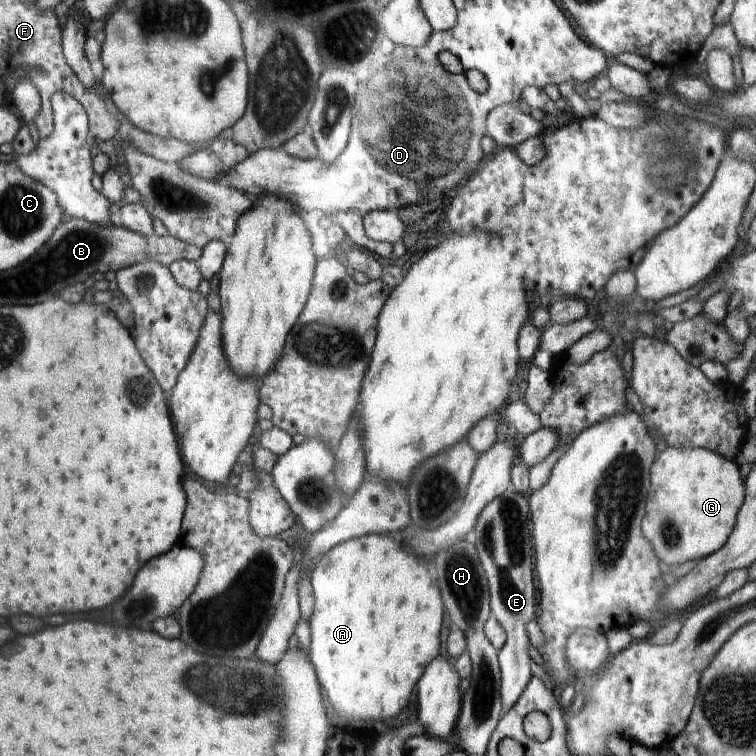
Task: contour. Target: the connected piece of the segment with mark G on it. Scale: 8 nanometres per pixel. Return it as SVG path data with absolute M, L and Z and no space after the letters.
M667 447L658 453L651 469L650 494L646 506L654 512L646 512L642 520L642 532L646 540L652 544L660 561L670 565L671 568L683 564L688 560L701 560L717 552L730 537L738 510L745 499L745 480L739 472L740 466L736 461L722 458L706 449L676 449Z

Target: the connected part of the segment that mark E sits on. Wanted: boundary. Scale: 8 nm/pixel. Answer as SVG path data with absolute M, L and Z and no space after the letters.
M510 486L500 498L490 502L478 516L471 540L489 586L489 616L500 622L507 637L504 647L498 651L504 714L518 702L533 676L530 670L532 660L528 654L528 646L531 644L526 624L536 619L538 590L535 577L535 545L527 495L517 494Z

